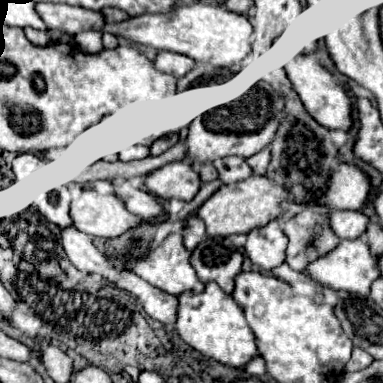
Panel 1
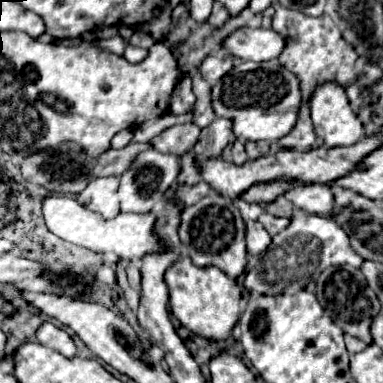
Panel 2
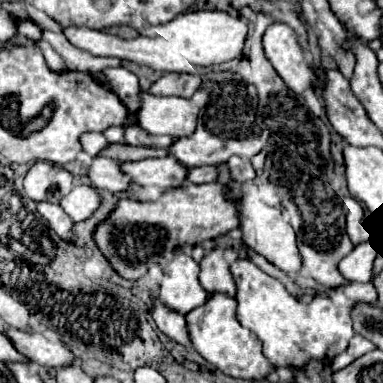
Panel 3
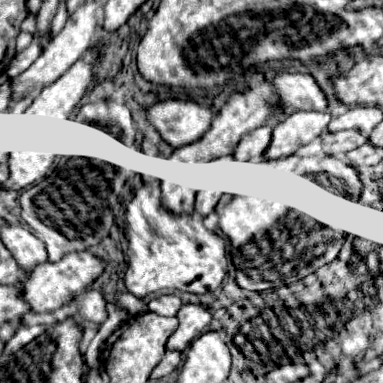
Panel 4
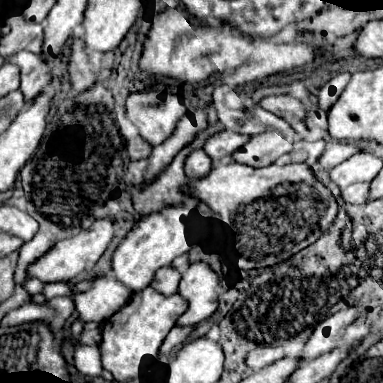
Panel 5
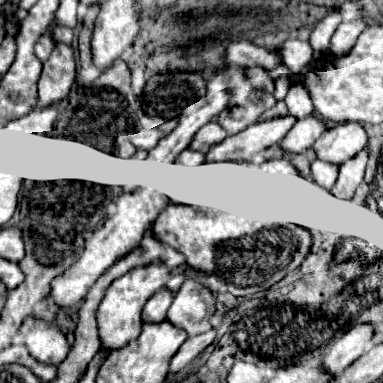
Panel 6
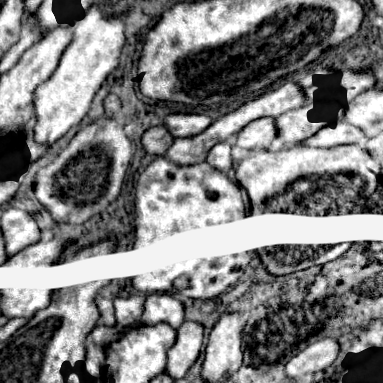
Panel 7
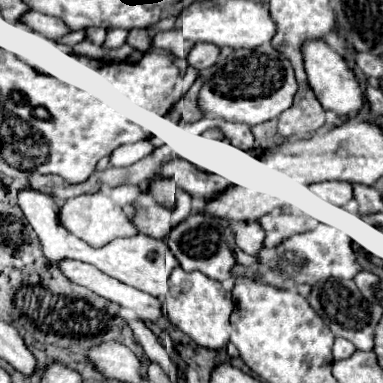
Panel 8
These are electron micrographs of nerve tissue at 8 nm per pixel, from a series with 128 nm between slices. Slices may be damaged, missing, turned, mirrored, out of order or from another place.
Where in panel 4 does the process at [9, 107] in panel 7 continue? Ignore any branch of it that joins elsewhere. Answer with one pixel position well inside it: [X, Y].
[69, 45]

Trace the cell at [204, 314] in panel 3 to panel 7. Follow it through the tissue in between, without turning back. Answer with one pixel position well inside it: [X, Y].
[131, 362]

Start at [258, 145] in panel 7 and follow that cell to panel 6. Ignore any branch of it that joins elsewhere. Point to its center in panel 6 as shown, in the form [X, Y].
[208, 135]

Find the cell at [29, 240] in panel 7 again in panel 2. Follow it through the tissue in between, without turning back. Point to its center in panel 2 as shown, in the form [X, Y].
[318, 199]

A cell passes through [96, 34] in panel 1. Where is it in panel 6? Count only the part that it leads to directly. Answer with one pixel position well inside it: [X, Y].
[259, 98]

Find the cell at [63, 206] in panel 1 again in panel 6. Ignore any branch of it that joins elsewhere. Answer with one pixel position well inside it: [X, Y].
[337, 143]

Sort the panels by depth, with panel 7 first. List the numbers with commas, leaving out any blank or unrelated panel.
7, 4, 5, 6, 3, 1, 8, 2

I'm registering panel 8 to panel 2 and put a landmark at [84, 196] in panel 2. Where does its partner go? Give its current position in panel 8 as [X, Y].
[75, 215]

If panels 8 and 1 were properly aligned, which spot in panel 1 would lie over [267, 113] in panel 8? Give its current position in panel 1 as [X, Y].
[265, 141]

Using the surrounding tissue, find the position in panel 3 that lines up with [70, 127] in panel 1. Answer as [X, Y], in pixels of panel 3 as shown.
[85, 144]

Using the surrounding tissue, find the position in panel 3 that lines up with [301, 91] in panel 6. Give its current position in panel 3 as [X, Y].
[84, 121]

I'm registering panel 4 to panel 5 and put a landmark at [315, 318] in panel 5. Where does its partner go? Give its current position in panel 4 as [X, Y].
[314, 349]

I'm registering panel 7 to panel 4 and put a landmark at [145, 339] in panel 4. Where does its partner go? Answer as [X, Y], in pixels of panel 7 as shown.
[149, 345]

